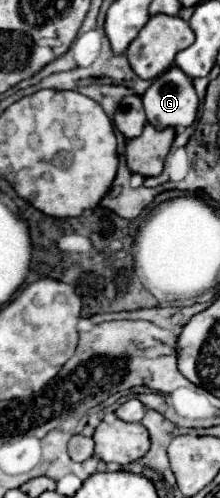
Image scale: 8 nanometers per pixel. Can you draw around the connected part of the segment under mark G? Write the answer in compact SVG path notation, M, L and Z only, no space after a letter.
M171 67L159 75L143 93L143 107L147 121L163 131L167 127L189 127L197 117L199 99L193 83L179 67Z

